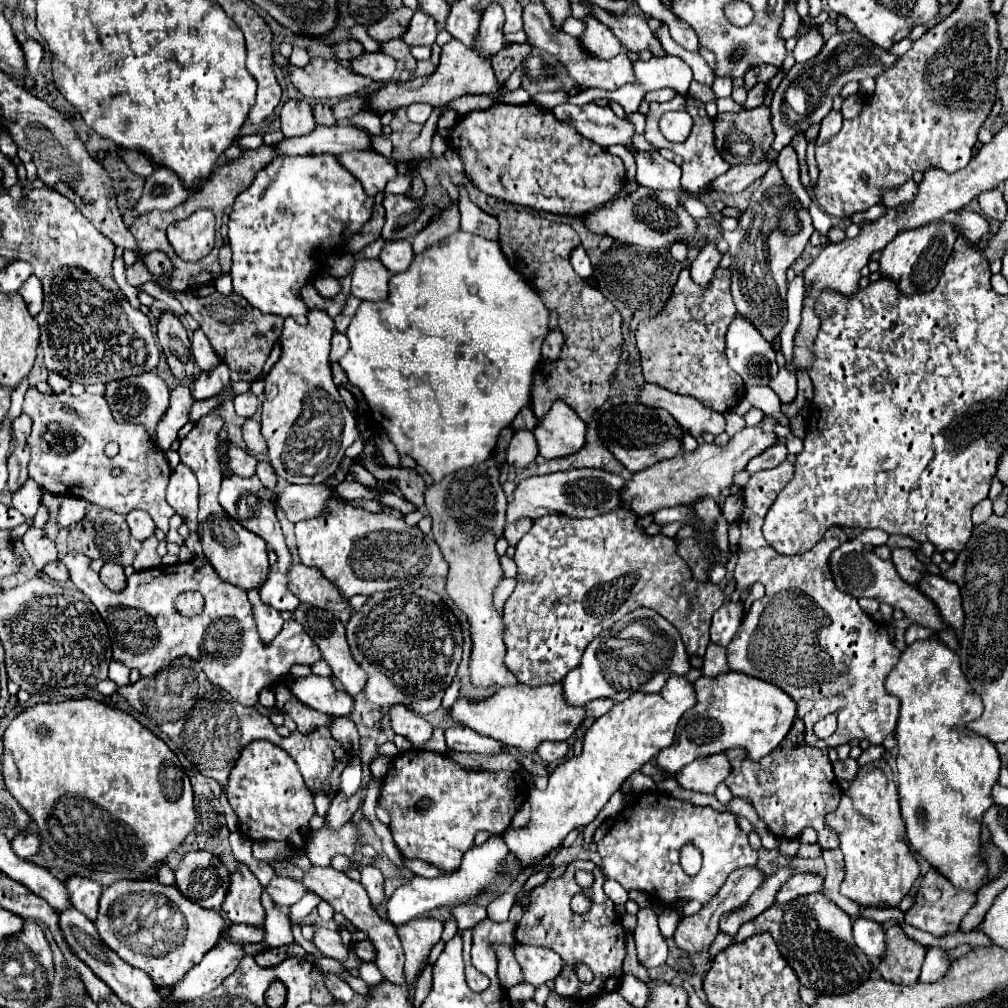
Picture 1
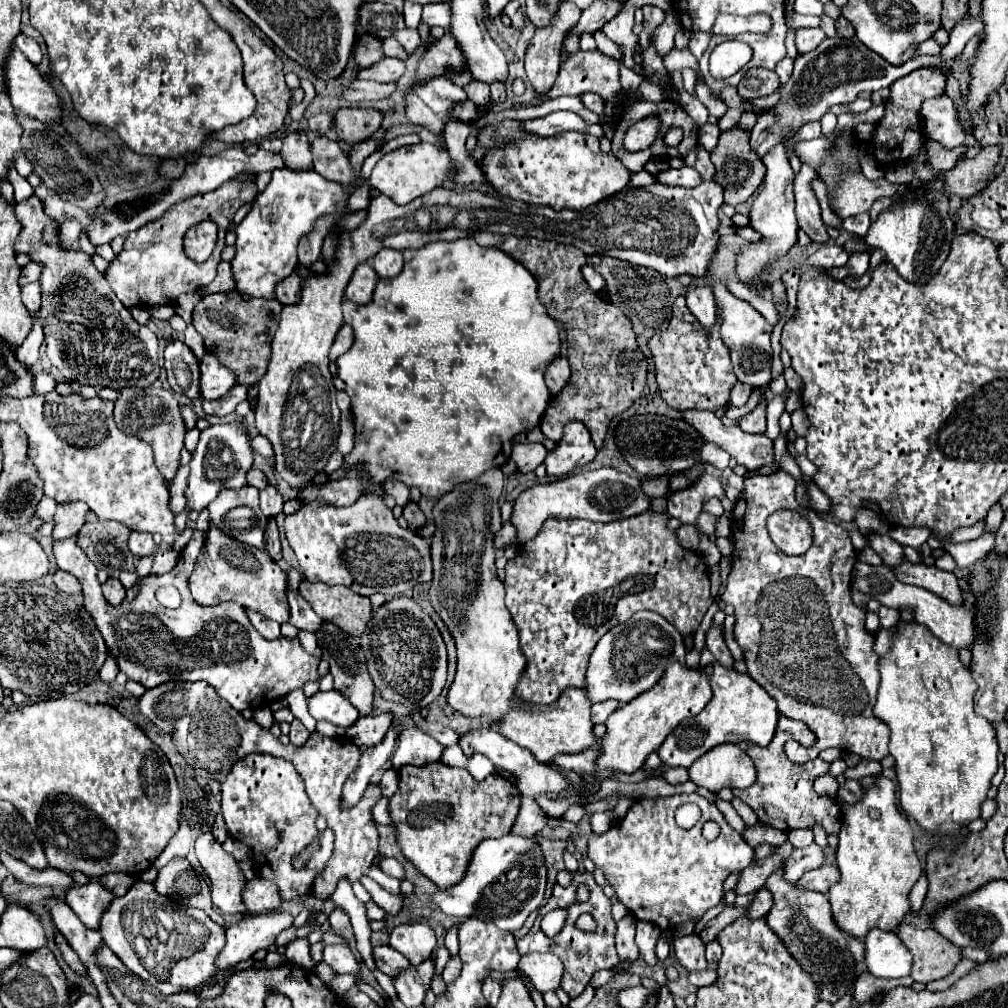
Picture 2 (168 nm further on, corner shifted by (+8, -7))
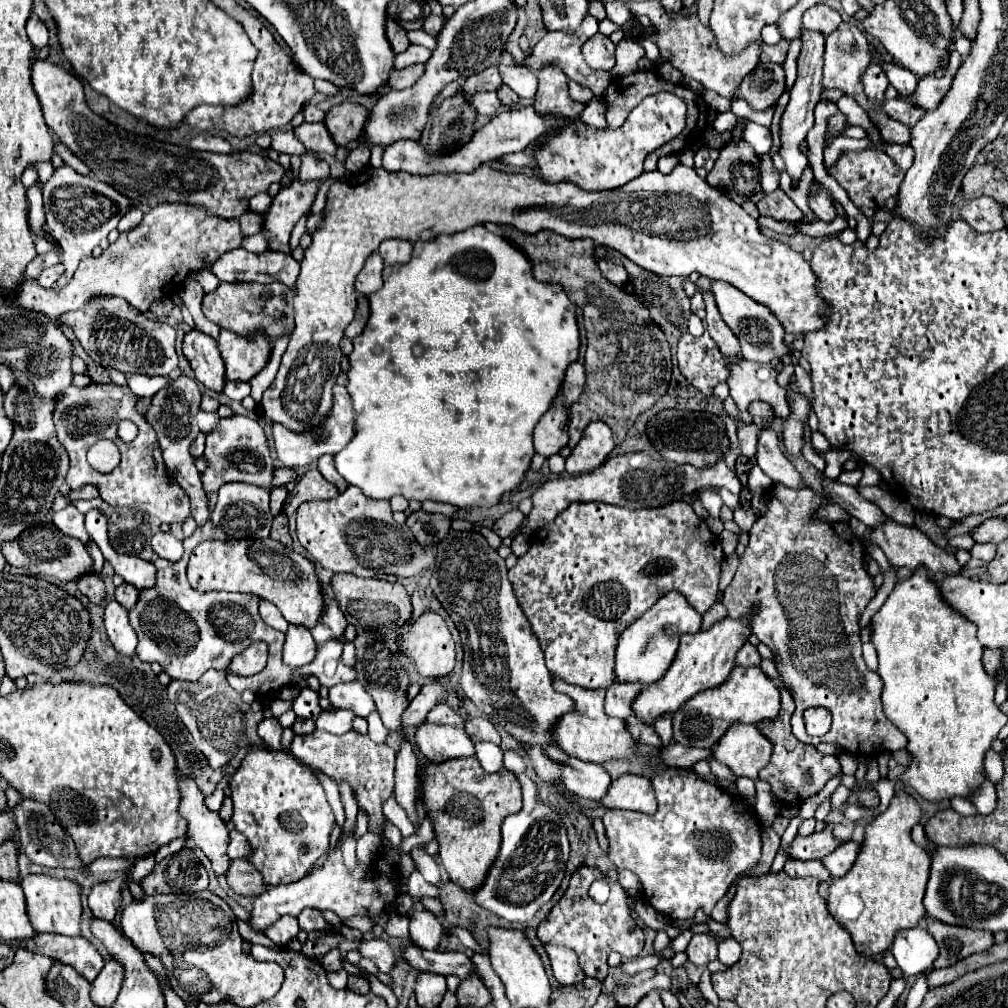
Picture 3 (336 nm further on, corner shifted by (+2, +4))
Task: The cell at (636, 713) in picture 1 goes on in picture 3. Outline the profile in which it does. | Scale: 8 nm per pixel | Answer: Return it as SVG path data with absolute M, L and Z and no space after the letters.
M724 618L716 622L710 630L698 632L698 634L686 634L680 638L680 646L676 652L676 658L668 672L662 676L662 680L646 686L638 698L632 702L632 712L636 718L648 726L654 726L654 722L664 714L678 712L690 698L694 698L702 690L710 690L720 686L730 670L734 668L734 656L738 648L746 642L750 634L748 620L732 620Z

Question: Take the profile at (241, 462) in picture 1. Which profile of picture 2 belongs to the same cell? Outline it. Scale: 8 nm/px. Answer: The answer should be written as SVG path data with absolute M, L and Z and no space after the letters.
M252 469L252 471L248 473L248 485L256 487L256 489L266 489L270 483L268 483L268 479L266 479L266 475L264 475L262 471Z

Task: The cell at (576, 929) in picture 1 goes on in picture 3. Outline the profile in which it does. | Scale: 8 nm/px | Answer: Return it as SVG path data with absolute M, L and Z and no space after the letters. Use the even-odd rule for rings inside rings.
M580 866L572 874L566 892L562 894L558 904L550 910L546 920L540 922L536 936L540 942L566 946L574 950L584 974L598 980L604 980L608 974L606 958L610 952L618 952L624 958L636 958L644 948L644 932L630 918L624 888L618 882L608 880L598 868L592 868L592 866ZM594 880L606 880L610 884L610 898L606 904L596 904L590 898L588 888Z

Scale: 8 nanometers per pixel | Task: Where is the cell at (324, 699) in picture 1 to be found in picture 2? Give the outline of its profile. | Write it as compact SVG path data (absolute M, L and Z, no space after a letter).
M336 689L326 691L326 693L318 691L312 699L308 699L308 709L316 721L324 719L324 721L330 721L344 729L354 725L356 719L360 717L356 707L344 695L340 695Z

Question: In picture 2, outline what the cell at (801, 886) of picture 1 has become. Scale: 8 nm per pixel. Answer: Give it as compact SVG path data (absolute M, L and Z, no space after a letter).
M822 865L818 869L812 869L808 873L804 873L798 881L798 887L808 887L820 893L826 893L830 889L830 885L834 885L836 881L840 881L840 871L836 865Z

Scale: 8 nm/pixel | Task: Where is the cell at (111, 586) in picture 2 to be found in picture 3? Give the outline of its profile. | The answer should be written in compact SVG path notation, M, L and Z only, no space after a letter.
M122 584L122 586L118 586L116 588L116 600L124 606L124 608L132 608L134 604L136 604L136 600L138 600L138 590L134 588L134 586L130 586L130 584Z

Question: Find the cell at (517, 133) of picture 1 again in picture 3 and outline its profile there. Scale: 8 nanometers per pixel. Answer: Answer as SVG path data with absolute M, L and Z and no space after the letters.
M660 92L660 94L646 96L630 112L628 120L618 130L598 130L598 128L592 128L592 126L586 126L580 118L576 118L574 122L566 122L560 130L552 132L540 144L540 148L534 152L538 178L548 180L548 182L572 182L572 184L580 186L582 190L612 190L612 188L624 186L626 182L634 180L636 176L640 176L644 172L642 164L644 164L646 154L654 152L656 148L660 148L668 140L676 138L684 130L684 118L686 118L686 104L684 104L684 100L678 98L676 94Z

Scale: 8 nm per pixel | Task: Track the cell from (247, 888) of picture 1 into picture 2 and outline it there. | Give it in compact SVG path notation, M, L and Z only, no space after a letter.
M200 833L196 839L196 857L210 879L212 903L224 913L244 913L242 891L244 875L236 859L222 849L212 833Z

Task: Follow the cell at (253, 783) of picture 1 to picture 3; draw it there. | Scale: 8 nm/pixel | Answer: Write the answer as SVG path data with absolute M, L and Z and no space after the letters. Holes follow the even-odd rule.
M252 748L234 772L230 790L234 804L232 822L236 830L248 838L252 846L248 862L262 872L268 886L302 880L302 876L326 856L330 834L336 826L332 808L326 802L324 788L316 774L290 752ZM300 844L306 844L306 852L300 852Z

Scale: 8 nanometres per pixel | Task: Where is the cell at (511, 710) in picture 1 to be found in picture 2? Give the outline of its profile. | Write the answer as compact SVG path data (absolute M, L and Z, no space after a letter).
M568 689L560 695L560 699L552 705L536 705L536 711L520 711L520 701L516 701L516 707L504 717L504 723L496 723L496 731L500 731L506 739L518 743L520 747L530 749L536 759L542 763L552 763L556 755L564 753L580 753L596 743L596 735L592 733L592 719L590 719L590 707L592 701L588 699L584 689Z

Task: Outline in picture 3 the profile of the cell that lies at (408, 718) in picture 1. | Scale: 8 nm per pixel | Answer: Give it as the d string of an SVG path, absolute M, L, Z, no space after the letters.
M422 722L416 728L414 744L430 762L446 762L450 758L464 758L474 754L474 744L462 728Z

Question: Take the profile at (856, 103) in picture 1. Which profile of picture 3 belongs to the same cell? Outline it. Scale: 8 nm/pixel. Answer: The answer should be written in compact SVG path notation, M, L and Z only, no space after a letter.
M868 135L863 139L854 139L844 136L839 136L831 140L831 142L824 148L824 163L826 168L830 168L834 162L839 158L844 150L862 151L869 147Z

